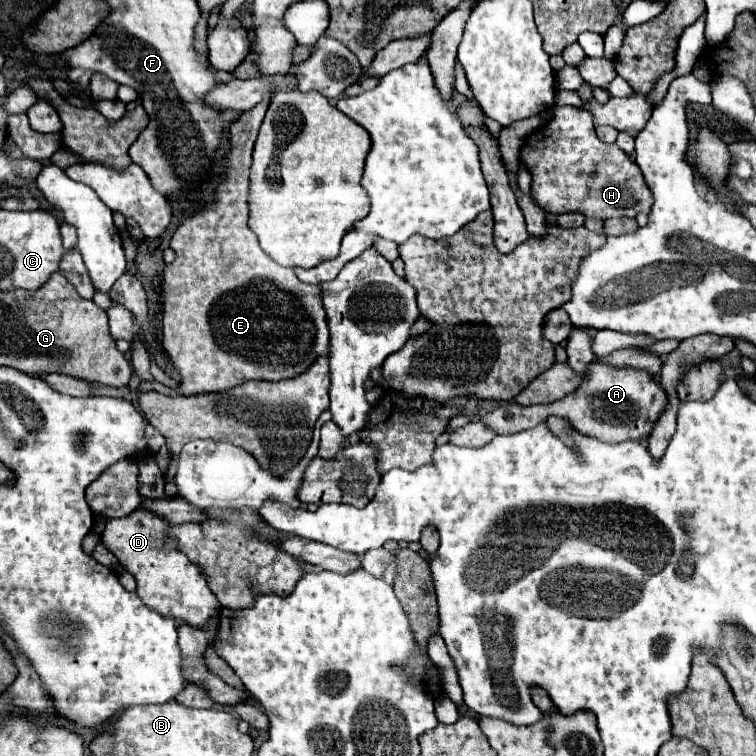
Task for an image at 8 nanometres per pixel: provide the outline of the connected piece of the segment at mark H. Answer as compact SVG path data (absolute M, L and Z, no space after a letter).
M554 107L554 119L548 121L544 127L536 129L534 133L530 133L522 147L520 147L520 163L528 169L528 173L532 175L532 199L534 203L538 203L538 207L542 207L546 213L582 213L584 217L590 217L590 219L598 219L598 221L606 221L606 219L614 219L614 217L636 217L638 213L650 213L652 209L652 203L654 203L654 197L652 197L652 191L648 189L646 181L644 181L644 175L640 171L640 167L636 165L636 161L632 161L618 145L606 145L602 143L596 133L594 133L594 123L592 123L592 115L584 109L576 109L576 107Z

